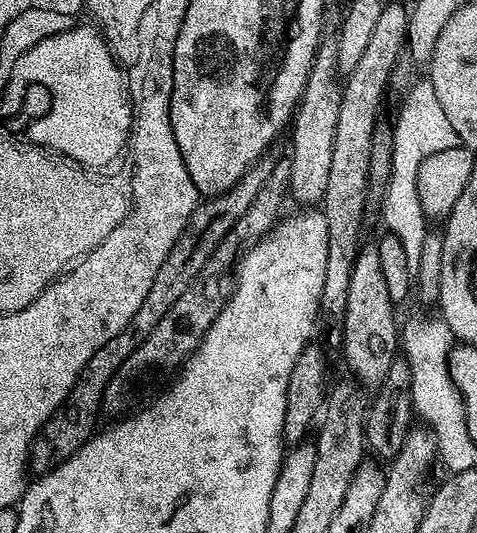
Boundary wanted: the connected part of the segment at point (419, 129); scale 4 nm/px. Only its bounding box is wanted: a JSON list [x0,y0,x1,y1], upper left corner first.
[382,78,460,266]

